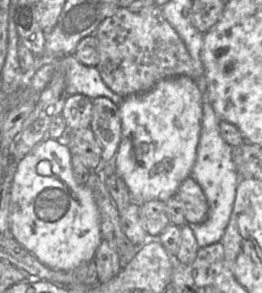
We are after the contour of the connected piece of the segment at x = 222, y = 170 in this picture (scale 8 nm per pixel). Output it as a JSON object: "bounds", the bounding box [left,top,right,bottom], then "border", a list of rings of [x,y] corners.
{"bounds":[191,89,240,248],"border":[[[208,89],[202,95],[202,118],[200,136],[196,151],[196,160],[191,176],[200,185],[209,205],[207,219],[200,224],[191,225],[200,248],[221,241],[233,211],[236,190],[240,176],[232,159],[232,147],[227,144],[221,134],[217,116],[209,101]]]}

